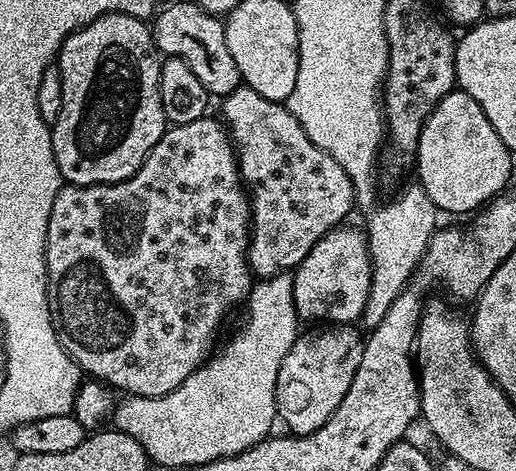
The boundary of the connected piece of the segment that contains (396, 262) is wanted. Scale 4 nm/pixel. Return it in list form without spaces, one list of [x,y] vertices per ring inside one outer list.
[[[412,183],[409,189],[402,190],[393,201],[376,205],[369,211],[366,236],[368,254],[372,260],[372,290],[362,318],[369,330],[378,327],[378,323],[386,319],[386,313],[393,306],[394,299],[398,299],[402,290],[408,288],[430,239],[436,234],[436,216],[436,205],[418,183]]]

